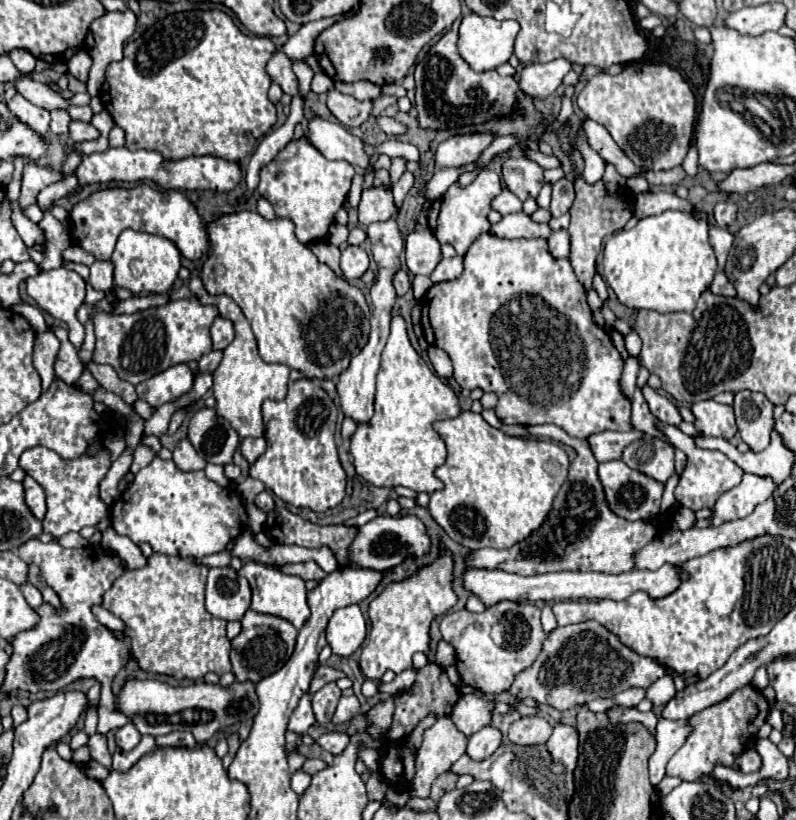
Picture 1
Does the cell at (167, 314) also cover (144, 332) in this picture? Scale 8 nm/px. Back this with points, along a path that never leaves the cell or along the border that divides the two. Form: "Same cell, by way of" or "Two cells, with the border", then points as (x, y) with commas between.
Same cell, by way of (153, 319)

